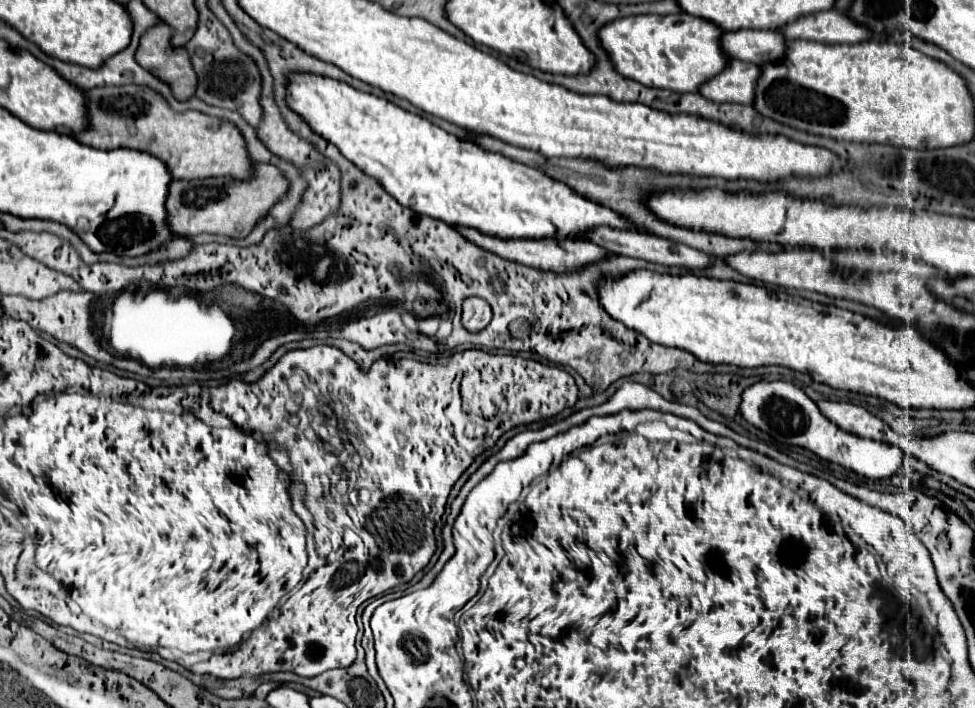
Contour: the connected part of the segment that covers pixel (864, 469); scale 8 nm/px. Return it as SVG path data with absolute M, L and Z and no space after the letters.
M757 382L751 388L743 392L743 402L741 402L741 414L743 418L757 426L759 430L767 432L775 440L783 444L793 444L811 450L819 458L839 464L847 470L853 470L855 474L861 474L865 478L881 480L881 478L891 478L897 474L903 466L903 450L891 444L875 442L875 440L865 440L855 434L849 434L841 428L837 428L831 420L827 420L817 404L795 384L791 382Z

